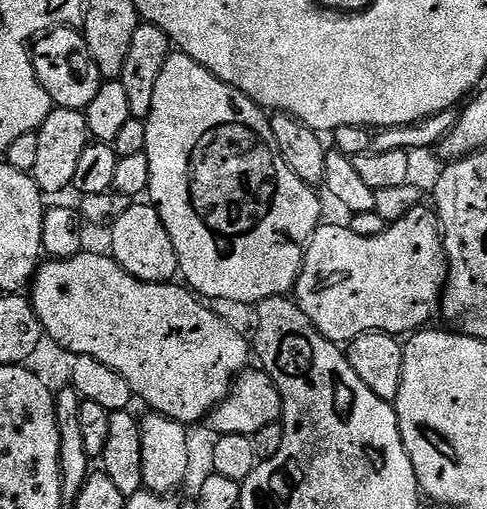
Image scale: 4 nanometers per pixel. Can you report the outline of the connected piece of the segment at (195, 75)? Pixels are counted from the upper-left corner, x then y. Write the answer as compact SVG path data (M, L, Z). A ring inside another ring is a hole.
M174 50L167 57L167 61L163 61L163 70L159 72L159 78L155 80L155 97L151 97L151 113L145 119L145 128L147 129L147 145L144 155L147 157L147 165L151 165L151 181L149 182L147 199L152 206L156 207L159 217L171 237L171 245L175 245L180 278L198 296L209 301L222 299L225 303L256 305L267 297L288 296L296 288L297 278L301 272L301 263L305 259L305 247L313 236L313 232L323 222L321 199L313 192L316 190L299 177L295 177L295 173L289 168L287 161L283 161L283 157L275 145L275 137L266 112L243 94L239 88L219 81L219 77L215 77L215 73L211 73L203 65L199 65L199 61L187 57L181 51Z

